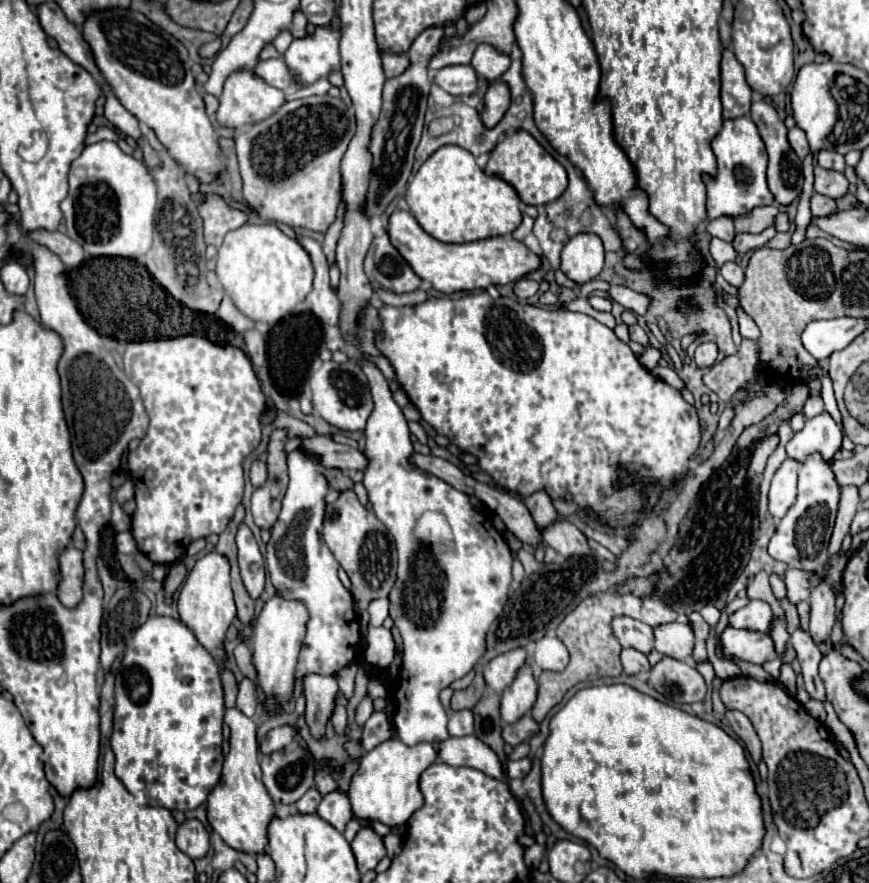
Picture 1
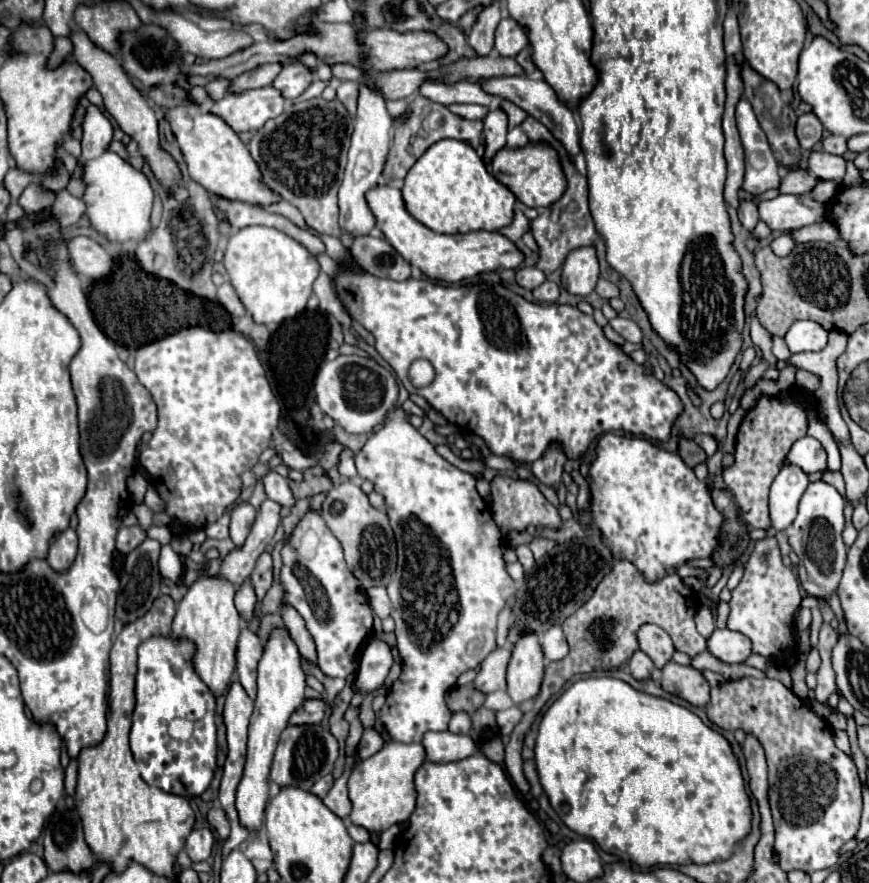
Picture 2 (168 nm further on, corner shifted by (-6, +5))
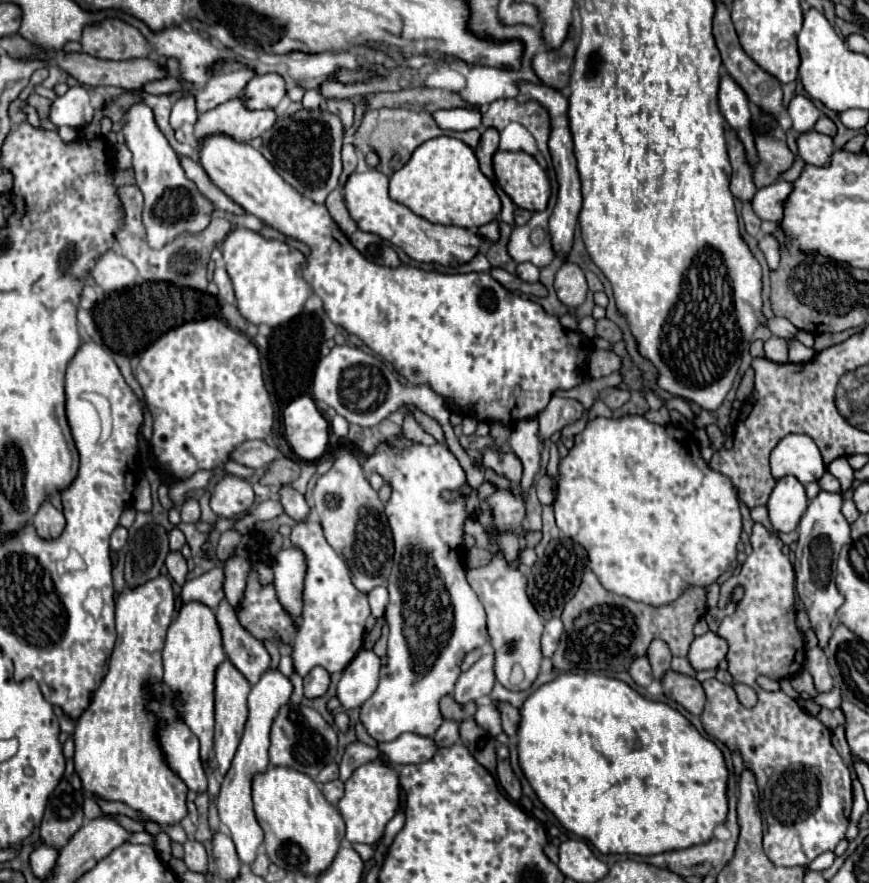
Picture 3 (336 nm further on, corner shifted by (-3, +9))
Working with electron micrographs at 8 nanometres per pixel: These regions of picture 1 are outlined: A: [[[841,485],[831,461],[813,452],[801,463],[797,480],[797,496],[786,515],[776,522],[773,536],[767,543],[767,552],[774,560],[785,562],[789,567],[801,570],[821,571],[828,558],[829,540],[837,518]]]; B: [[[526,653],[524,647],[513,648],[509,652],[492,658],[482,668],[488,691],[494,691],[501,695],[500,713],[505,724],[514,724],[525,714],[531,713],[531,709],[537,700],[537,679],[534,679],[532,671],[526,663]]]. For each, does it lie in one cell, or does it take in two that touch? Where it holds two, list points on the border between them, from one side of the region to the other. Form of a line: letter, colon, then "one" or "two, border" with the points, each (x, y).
A: one
B: two, border (526, 665), (515, 675), (501, 694)

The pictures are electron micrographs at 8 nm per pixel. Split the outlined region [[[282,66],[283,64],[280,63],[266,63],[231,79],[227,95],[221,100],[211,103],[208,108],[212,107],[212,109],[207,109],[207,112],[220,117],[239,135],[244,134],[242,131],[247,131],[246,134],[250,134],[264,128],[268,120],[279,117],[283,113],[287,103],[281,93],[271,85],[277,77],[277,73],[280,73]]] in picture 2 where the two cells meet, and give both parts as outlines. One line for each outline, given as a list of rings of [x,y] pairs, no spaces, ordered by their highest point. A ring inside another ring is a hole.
[[[266,63],[251,69],[251,71],[246,71],[246,73],[242,73],[242,75],[230,80],[228,92],[240,94],[251,89],[259,89],[271,85],[272,81],[277,77],[277,73],[280,73],[282,66],[283,64],[280,63]]]
[[[268,85],[248,92],[227,95],[211,103],[209,114],[217,115],[237,134],[250,134],[264,128],[268,120],[279,117],[286,106],[286,100],[276,88]]]

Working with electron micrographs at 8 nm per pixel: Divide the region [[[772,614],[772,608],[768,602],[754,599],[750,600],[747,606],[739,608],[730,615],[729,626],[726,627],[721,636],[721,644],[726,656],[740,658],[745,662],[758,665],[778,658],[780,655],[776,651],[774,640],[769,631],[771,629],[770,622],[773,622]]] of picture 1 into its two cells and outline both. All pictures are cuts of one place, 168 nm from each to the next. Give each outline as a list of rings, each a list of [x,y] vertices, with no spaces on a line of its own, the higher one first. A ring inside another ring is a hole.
[[[760,599],[750,600],[747,606],[739,608],[730,615],[729,626],[766,632],[771,629],[772,614],[772,608],[768,602]]]
[[[728,626],[722,632],[721,644],[728,658],[736,657],[752,664],[763,665],[780,656],[770,631]]]

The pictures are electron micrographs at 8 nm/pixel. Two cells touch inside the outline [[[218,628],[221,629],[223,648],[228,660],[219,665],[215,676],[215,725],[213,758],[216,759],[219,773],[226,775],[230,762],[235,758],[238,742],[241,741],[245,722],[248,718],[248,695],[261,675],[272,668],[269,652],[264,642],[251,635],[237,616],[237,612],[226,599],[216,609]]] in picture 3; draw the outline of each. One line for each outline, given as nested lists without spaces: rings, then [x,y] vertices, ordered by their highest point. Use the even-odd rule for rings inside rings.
[[[226,599],[216,609],[218,628],[221,629],[223,648],[228,661],[255,686],[261,675],[272,668],[264,642],[251,635]]]
[[[226,660],[219,665],[215,676],[215,725],[212,756],[216,759],[219,773],[222,776],[225,776],[226,770],[230,769],[230,762],[235,758],[238,742],[241,741],[248,718],[248,695],[251,689],[252,685],[232,665],[231,661]]]

